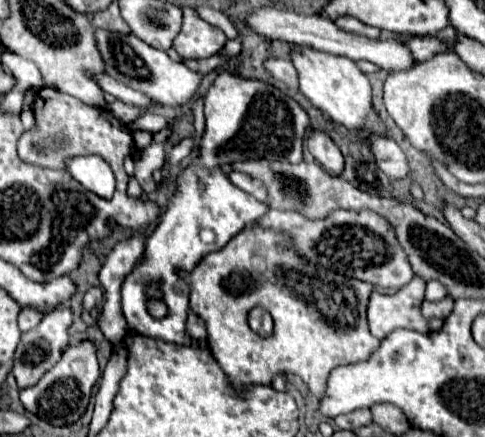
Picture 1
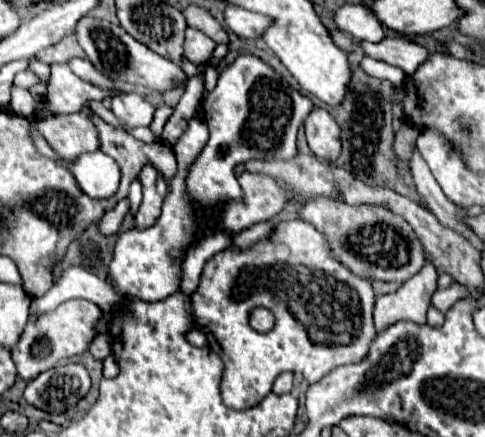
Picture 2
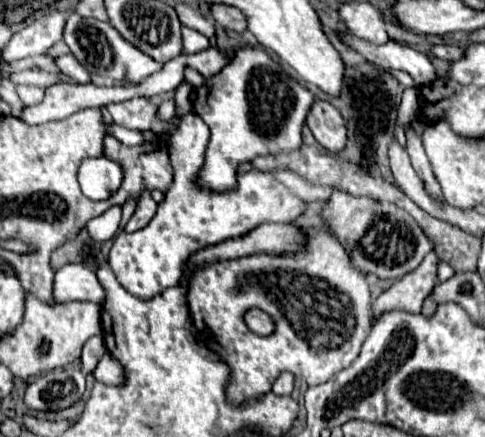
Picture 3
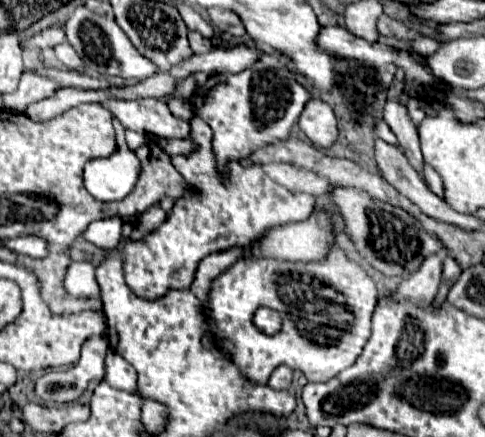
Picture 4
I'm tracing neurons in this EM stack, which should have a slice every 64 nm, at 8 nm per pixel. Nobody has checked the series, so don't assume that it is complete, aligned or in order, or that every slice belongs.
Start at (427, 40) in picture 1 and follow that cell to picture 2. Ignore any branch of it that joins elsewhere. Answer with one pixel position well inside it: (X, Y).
(401, 52)

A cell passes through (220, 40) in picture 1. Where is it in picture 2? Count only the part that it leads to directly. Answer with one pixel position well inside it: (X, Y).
(199, 49)

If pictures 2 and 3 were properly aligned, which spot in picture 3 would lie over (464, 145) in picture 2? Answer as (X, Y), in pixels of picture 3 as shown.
(469, 147)

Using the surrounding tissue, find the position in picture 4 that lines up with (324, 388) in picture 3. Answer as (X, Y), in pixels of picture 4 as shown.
(325, 385)

